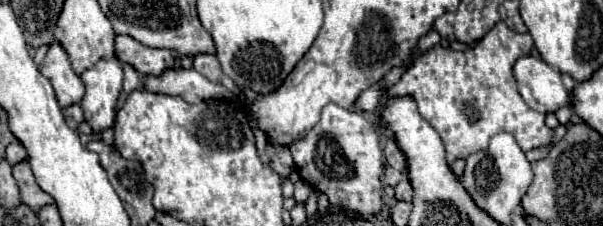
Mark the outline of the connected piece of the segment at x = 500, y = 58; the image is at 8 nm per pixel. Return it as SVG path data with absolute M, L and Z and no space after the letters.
M497 23L473 49L469 51L453 51L449 47L435 45L429 51L421 53L415 63L403 73L401 81L387 89L385 97L413 97L419 105L419 113L425 121L433 125L433 129L439 133L445 151L447 151L447 163L453 163L455 159L467 159L469 155L483 151L491 137L497 133L511 133L519 147L523 151L535 149L535 147L547 147L553 141L553 129L545 125L545 113L539 113L531 109L523 97L517 91L515 79L513 79L513 63L533 51L533 39L529 33L517 33L509 29L505 23Z

